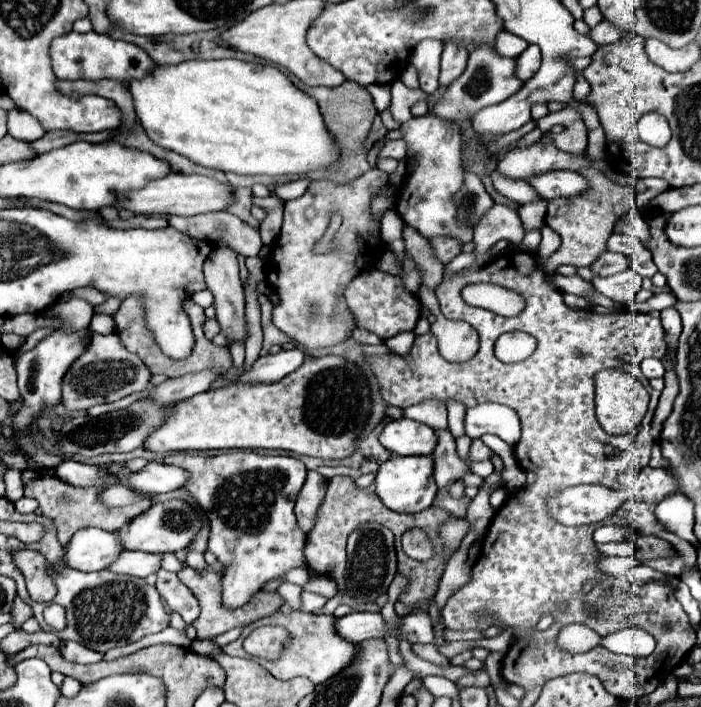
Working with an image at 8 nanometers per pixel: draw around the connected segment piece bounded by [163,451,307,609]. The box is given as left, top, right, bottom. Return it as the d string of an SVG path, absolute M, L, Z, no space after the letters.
M231 451L215 457L173 453L165 465L187 469L189 479L183 489L209 519L209 551L225 567L223 605L241 607L267 581L281 579L295 567L305 567L305 535L295 521L295 499L305 483L307 469L297 457L257 455L251 451Z

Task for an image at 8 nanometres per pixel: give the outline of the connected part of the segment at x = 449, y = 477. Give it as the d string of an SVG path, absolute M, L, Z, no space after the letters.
M435 429L435 435L437 435L437 447L433 451L433 461L435 461L433 477L437 481L437 487L443 489L449 483L461 479L469 471L469 465L457 457L455 437L447 429Z

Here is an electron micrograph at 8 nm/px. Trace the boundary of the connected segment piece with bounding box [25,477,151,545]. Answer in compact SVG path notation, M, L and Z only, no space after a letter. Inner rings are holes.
M39 477L35 483L25 487L25 497L37 499L39 507L43 511L45 517L51 517L55 521L57 527L57 537L61 545L67 545L67 541L71 539L73 534L79 529L87 527L97 527L103 531L117 531L123 523L131 521L133 517L137 517L139 513L147 511L151 507L151 499L145 497L143 501L131 505L131 507L121 507L121 509L107 509L99 503L97 499L97 491L95 489L81 489L81 487L71 487L67 483L63 483L57 477ZM65 497L69 501L65 501Z

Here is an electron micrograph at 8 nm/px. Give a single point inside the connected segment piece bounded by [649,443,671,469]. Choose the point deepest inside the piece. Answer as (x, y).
(657, 460)

